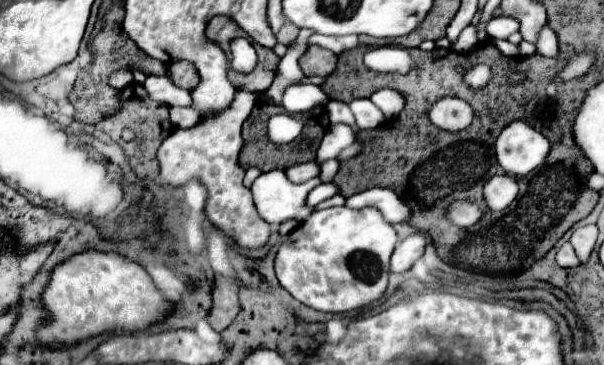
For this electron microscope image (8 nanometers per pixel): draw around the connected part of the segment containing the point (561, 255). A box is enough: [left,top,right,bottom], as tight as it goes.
[555,242,579,268]

